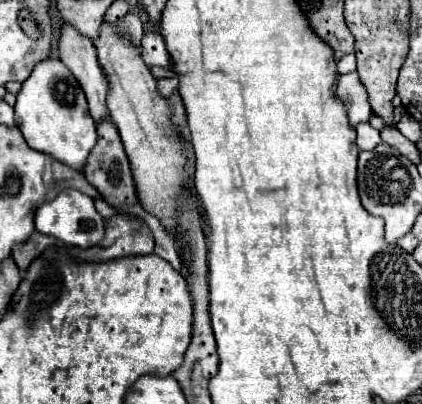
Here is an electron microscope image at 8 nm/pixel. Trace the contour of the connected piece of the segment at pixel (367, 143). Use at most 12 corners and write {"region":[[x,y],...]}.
{"region":[[360,123],[356,145],[362,151],[380,143],[380,131],[370,123]]}

